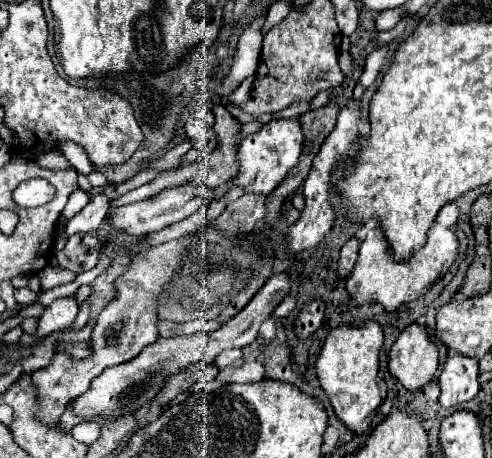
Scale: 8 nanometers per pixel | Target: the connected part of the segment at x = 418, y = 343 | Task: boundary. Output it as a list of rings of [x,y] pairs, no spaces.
[[[410,324],[406,326],[400,336],[396,338],[396,342],[390,348],[390,372],[404,384],[404,388],[408,390],[418,390],[422,388],[426,382],[430,382],[438,370],[438,344],[430,340],[428,328],[420,326],[420,324]]]

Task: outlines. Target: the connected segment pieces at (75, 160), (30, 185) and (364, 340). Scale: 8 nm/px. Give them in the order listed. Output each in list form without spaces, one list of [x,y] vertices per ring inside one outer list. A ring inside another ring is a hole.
[[[65,141],[59,151],[68,159],[68,161],[77,168],[77,171],[87,176],[93,167],[89,162],[84,149],[71,141]]]
[[[34,178],[28,182],[22,182],[16,192],[14,192],[14,202],[22,208],[34,208],[34,206],[42,206],[48,200],[52,200],[54,196],[54,188],[52,184],[48,184],[46,180]]]
[[[368,320],[360,326],[338,326],[328,336],[316,360],[316,374],[320,386],[328,394],[336,416],[354,434],[362,434],[370,428],[376,408],[386,398],[386,384],[378,376],[378,354],[384,344],[382,326]]]

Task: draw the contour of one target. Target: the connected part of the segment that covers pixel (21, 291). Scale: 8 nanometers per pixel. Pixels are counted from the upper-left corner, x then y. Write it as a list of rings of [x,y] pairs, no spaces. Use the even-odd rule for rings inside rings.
[[[18,288],[18,290],[14,292],[14,298],[16,298],[16,302],[18,302],[22,308],[28,308],[28,306],[34,304],[36,292],[30,292],[28,288]]]

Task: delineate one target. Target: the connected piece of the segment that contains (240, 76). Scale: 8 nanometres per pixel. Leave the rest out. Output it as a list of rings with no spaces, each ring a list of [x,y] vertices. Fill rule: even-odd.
[[[258,18],[256,22],[252,22],[250,26],[246,26],[244,34],[240,36],[238,42],[238,52],[234,56],[234,62],[230,66],[228,76],[224,78],[222,88],[218,90],[220,96],[228,96],[234,88],[238,88],[238,84],[256,72],[258,68],[258,60],[260,60],[260,50],[262,50],[262,24],[264,18]]]

